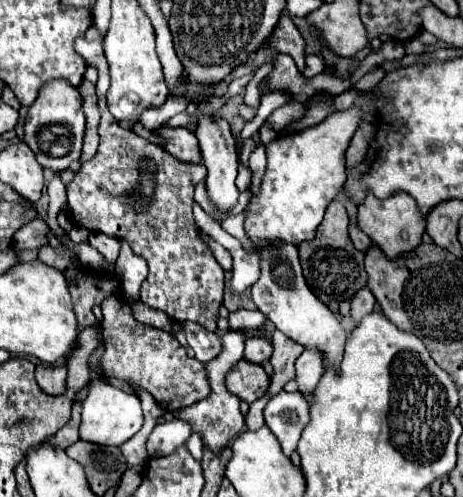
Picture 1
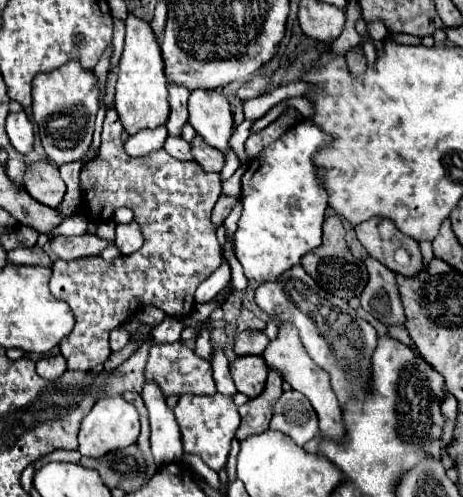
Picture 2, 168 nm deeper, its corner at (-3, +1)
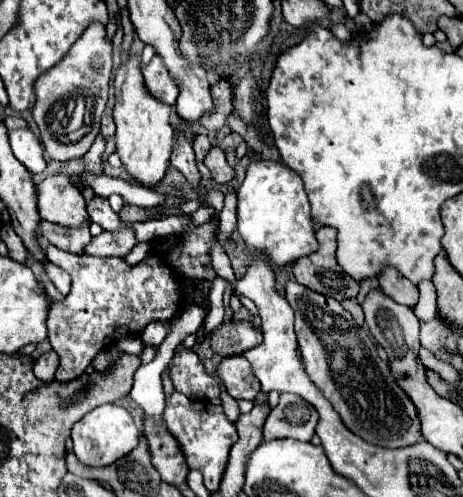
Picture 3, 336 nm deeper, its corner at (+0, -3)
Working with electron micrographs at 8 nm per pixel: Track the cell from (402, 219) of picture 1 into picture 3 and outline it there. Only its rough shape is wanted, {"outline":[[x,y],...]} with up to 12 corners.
{"outline":[[384,270],[380,290],[414,308],[418,288],[398,270]]}

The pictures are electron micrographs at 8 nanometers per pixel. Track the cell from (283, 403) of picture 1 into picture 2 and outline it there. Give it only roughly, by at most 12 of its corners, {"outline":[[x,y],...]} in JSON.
{"outline":[[289,390],[273,408],[271,430],[297,446],[319,434],[317,414]]}

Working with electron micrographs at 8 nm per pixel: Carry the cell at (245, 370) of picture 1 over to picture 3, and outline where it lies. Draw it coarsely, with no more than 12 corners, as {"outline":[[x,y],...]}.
{"outline":[[244,356],[216,370],[232,398],[254,400],[260,382]]}

